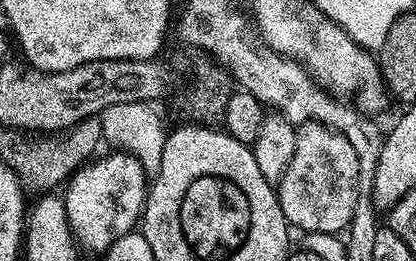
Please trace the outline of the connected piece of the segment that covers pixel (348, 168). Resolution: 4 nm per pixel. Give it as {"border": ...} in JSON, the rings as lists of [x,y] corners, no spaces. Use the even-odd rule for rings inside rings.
{"border":[[[300,124],[297,128],[296,145],[288,168],[277,183],[281,210],[292,229],[300,228],[300,233],[334,232],[342,233],[353,218],[353,206],[359,196],[359,163],[353,146],[339,132],[323,124]]]}

